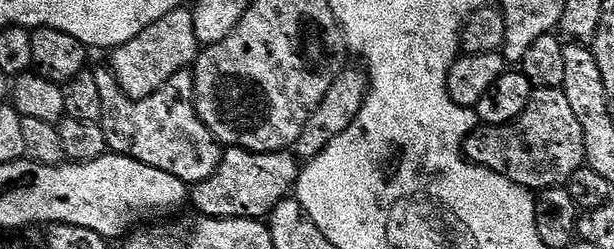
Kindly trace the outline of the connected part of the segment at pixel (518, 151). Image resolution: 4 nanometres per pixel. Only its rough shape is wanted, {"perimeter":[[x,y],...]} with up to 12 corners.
{"perimeter":[[537,87],[507,126],[477,126],[464,158],[533,193],[585,166],[582,125]]}

